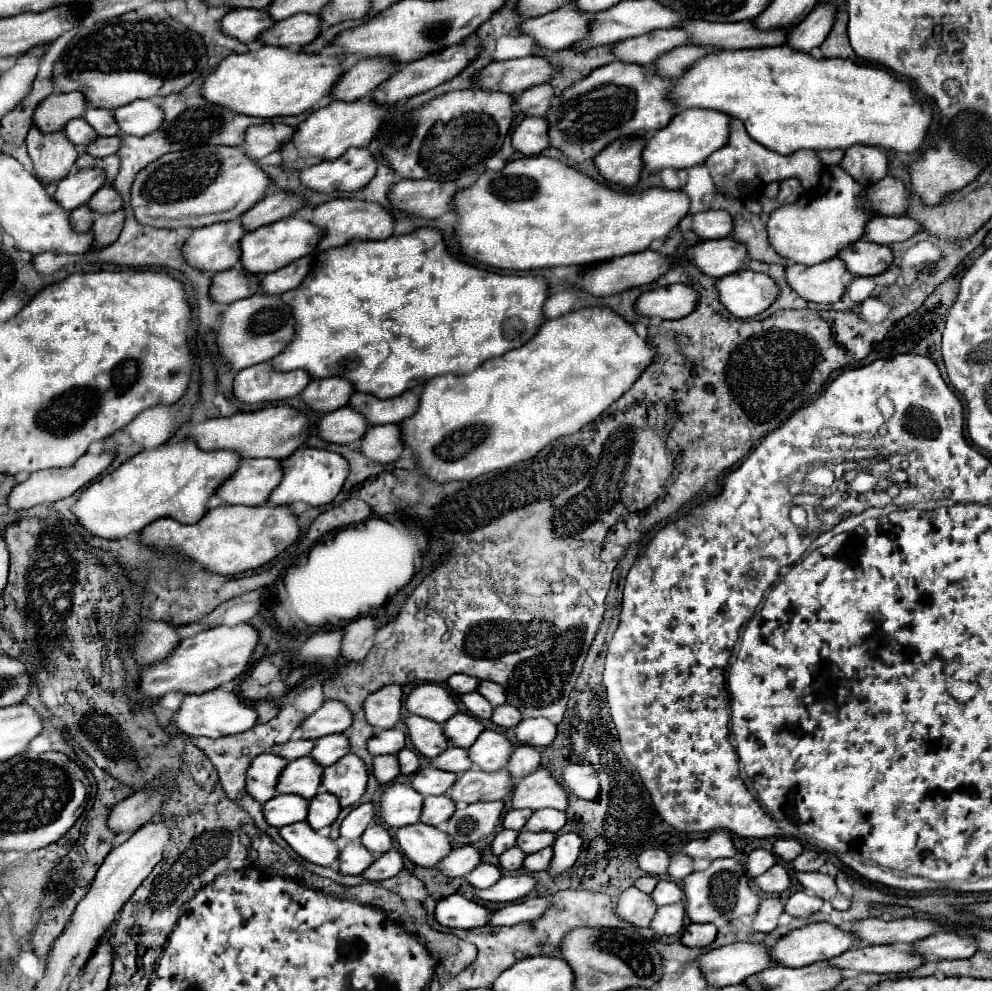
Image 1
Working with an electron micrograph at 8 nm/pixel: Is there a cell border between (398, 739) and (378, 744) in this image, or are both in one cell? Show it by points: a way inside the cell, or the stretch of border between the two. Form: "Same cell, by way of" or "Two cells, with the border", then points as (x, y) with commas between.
Same cell, by way of (388, 743)

